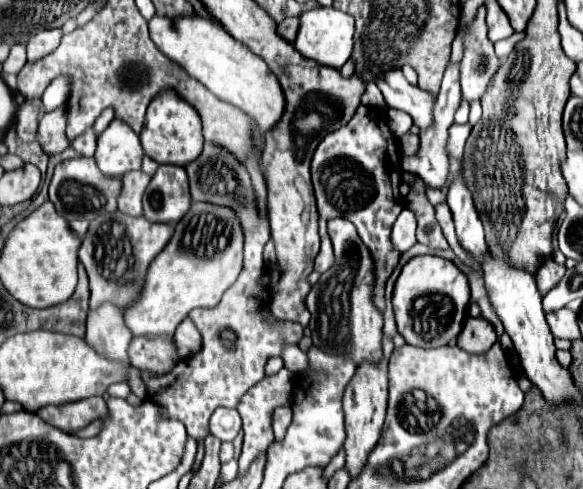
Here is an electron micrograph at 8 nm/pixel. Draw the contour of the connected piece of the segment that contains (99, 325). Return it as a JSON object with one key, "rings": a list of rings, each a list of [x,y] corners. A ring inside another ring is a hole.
{"rings":[[[103,303],[97,309],[89,309],[85,339],[107,359],[127,361],[127,347],[133,335],[121,311],[113,303]]]}

